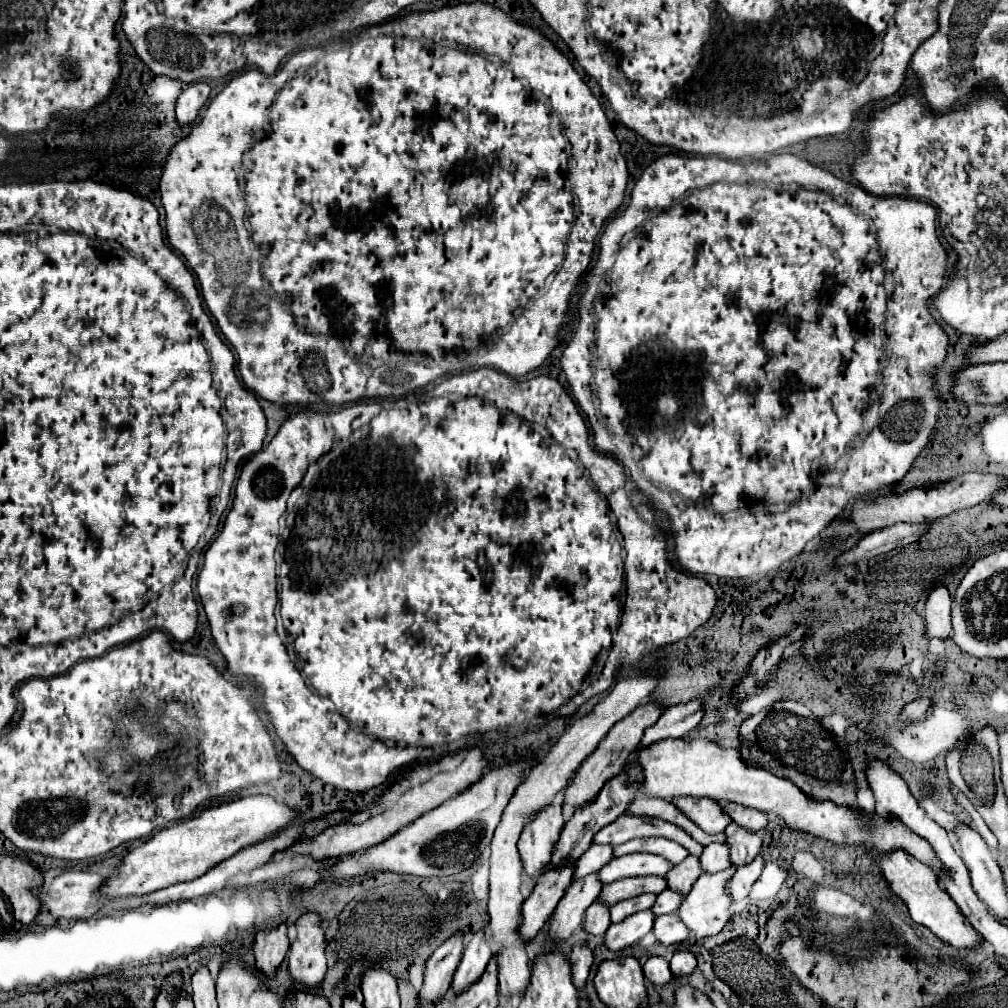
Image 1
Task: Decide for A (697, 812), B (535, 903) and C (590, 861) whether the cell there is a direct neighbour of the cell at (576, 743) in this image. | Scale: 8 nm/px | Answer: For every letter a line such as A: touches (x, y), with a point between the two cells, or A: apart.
A: apart
B: touches (521, 922)
C: apart

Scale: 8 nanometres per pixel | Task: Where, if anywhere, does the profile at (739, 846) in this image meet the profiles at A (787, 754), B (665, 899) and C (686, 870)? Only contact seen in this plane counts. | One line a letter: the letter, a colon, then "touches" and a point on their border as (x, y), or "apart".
A: apart
B: apart
C: apart

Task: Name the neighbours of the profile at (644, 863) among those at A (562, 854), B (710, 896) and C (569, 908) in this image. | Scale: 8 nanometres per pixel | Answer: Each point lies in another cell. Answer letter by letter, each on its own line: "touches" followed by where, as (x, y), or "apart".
A: apart
B: apart
C: touches (599, 878)

